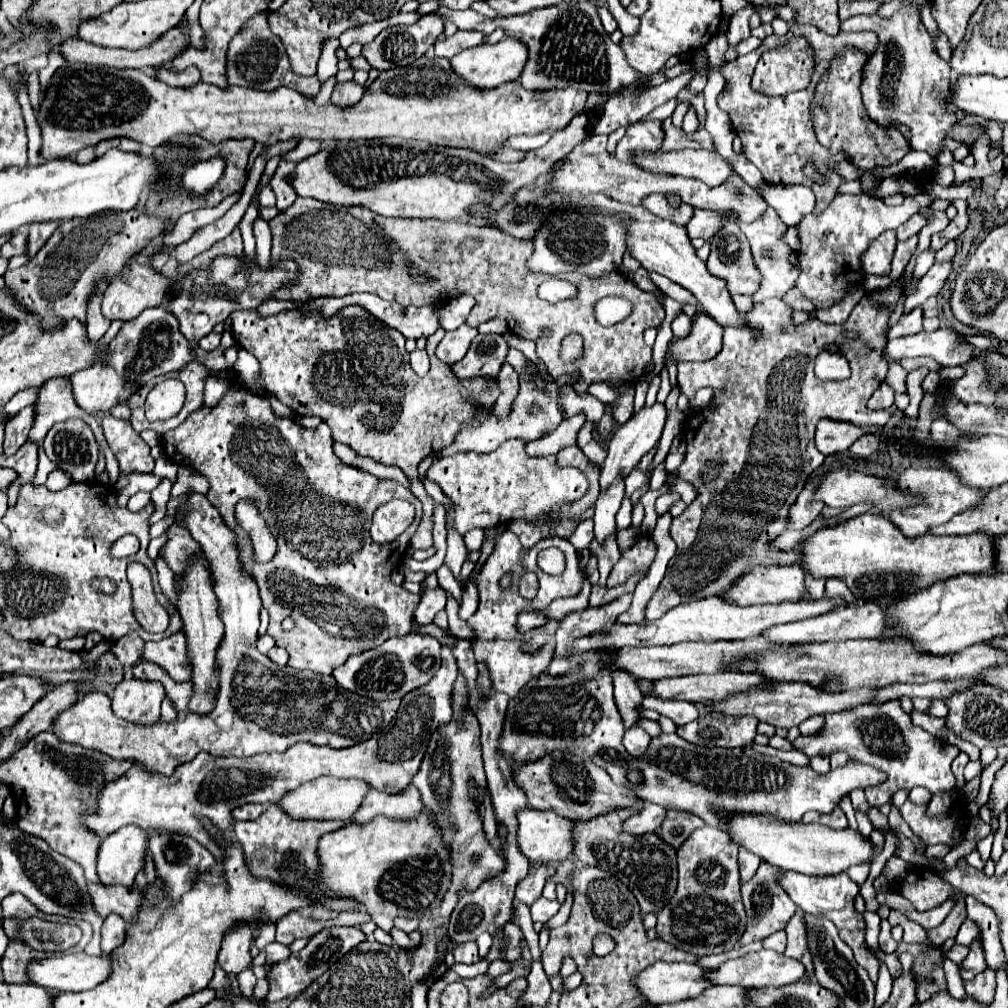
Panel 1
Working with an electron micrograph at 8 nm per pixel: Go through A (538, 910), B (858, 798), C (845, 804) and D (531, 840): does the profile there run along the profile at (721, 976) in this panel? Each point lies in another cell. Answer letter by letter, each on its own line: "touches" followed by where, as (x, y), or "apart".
A: apart
B: apart
C: apart
D: apart

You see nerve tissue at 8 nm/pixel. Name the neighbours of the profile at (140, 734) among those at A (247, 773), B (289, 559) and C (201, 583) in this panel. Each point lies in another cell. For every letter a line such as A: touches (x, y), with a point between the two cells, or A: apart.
A: touches (270, 751)
B: touches (218, 512)
C: touches (221, 639)

